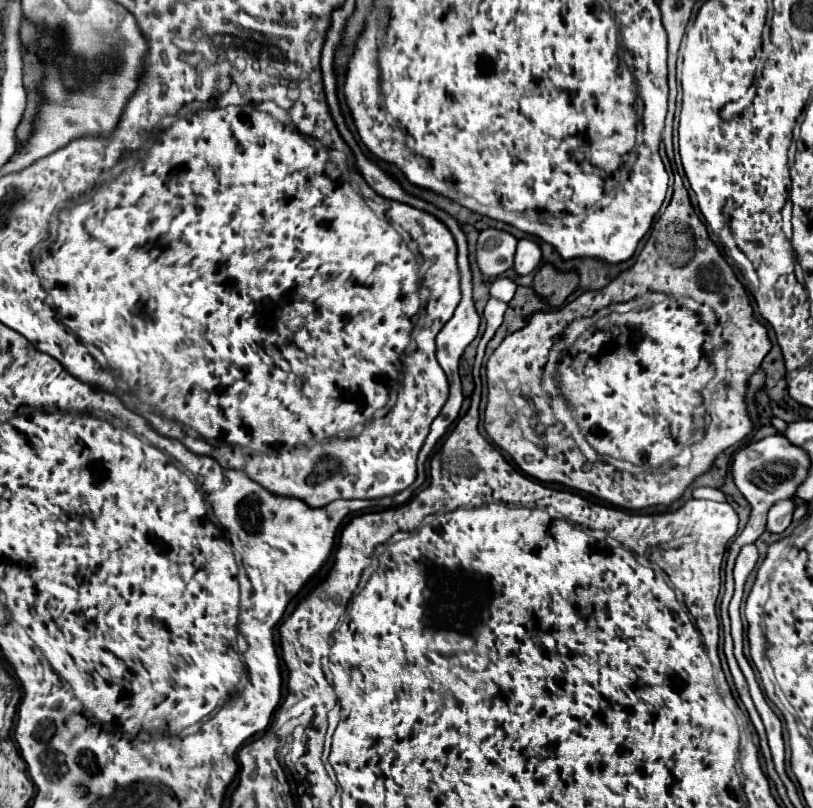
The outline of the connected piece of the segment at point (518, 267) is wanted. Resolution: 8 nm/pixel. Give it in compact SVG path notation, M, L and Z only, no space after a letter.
M531 238L519 240L517 254L515 254L515 264L513 264L517 274L529 274L529 272L537 270L541 260L543 260L543 252L541 252L541 248L535 240L531 240Z

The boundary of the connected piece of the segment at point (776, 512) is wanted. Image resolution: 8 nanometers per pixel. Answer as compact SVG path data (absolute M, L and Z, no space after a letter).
M783 500L777 502L767 516L767 530L773 534L781 534L789 524L791 524L791 516L793 516L793 502L791 500Z

